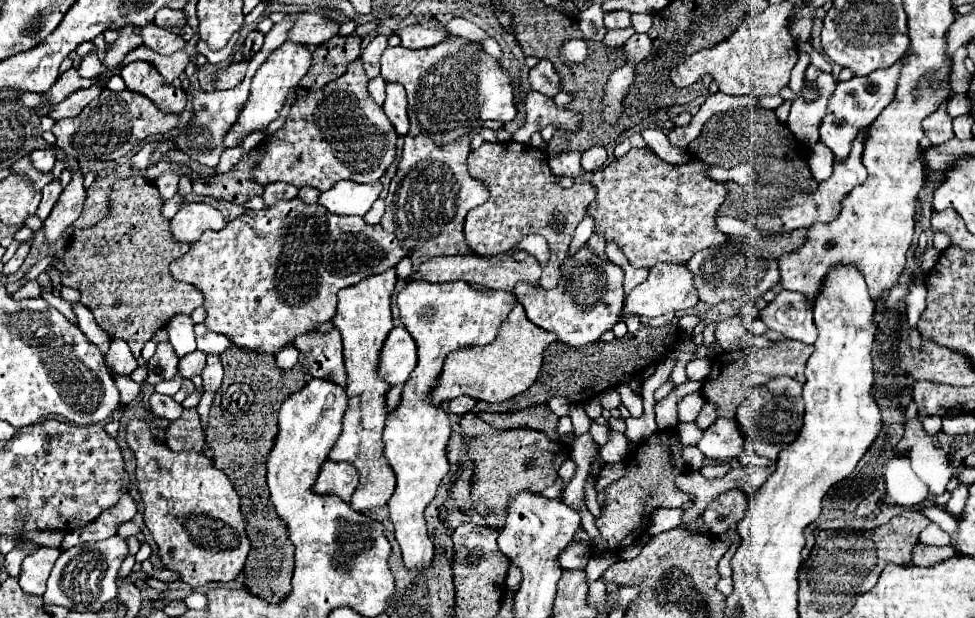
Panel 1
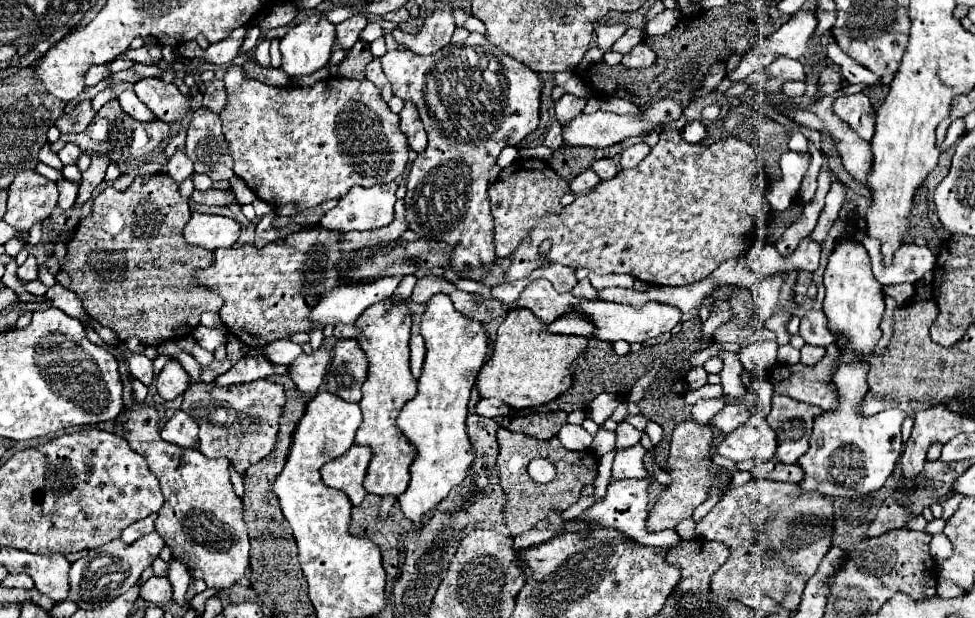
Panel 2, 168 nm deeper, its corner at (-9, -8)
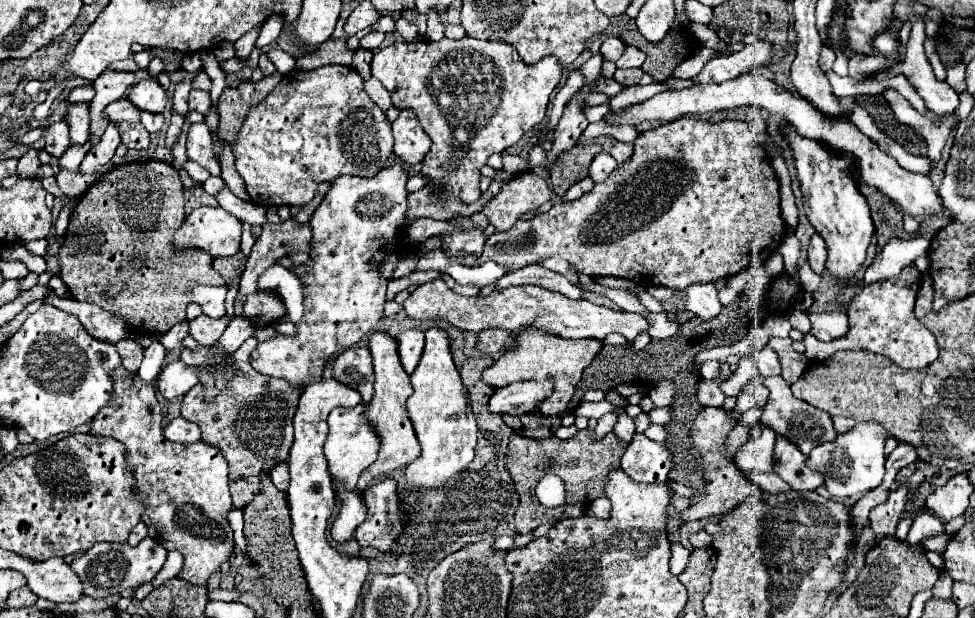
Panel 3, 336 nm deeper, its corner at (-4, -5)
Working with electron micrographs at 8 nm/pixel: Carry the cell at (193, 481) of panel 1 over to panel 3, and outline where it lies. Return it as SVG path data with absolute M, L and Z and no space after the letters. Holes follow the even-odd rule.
M118 367L112 371L114 389L108 403L100 409L100 413L92 419L90 433L104 435L116 439L126 449L128 469L134 475L134 493L144 503L144 513L140 519L148 527L148 535L156 539L166 551L180 551L184 555L184 567L178 573L178 579L184 579L192 585L206 585L208 577L220 569L222 561L232 555L234 539L232 529L226 521L230 511L230 491L228 491L228 463L220 449L204 443L172 443L162 433L162 417L160 417L160 403L156 399L154 383L144 383L136 373Z

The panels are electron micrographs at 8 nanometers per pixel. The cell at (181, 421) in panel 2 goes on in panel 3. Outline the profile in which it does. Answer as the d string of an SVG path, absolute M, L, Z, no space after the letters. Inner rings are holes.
M176 417L164 427L164 435L176 443L192 443L200 439L200 427L192 421L186 421L184 417Z

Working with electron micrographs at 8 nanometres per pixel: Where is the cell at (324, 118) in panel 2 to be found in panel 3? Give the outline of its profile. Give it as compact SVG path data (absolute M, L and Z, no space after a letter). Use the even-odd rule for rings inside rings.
M326 65L326 67L314 69L314 71L294 69L294 71L286 73L282 77L282 81L276 85L276 89L260 105L250 109L250 113L248 113L248 117L246 117L242 129L240 129L238 137L236 137L234 155L236 155L236 169L238 169L238 173L242 175L242 179L246 183L246 191L248 191L252 203L258 203L258 205L264 205L264 207L270 207L270 205L274 205L274 207L280 207L280 205L302 207L302 205L312 201L312 197L316 193L316 187L322 181L334 181L336 177L346 175L346 173L350 173L350 175L364 175L364 177L376 175L382 167L388 165L388 157L392 155L392 145L394 145L394 139L392 139L390 123L388 123L386 115L380 109L376 109L376 105L372 105L370 97L364 93L364 81L356 73L356 69L346 67L346 65Z

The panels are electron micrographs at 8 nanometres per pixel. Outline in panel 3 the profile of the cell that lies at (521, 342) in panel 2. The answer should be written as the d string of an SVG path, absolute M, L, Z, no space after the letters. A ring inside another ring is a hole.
M526 329L518 335L518 347L514 351L504 353L492 367L484 371L484 381L492 387L504 387L516 381L528 381L536 379L542 381L544 377L552 377L556 381L556 391L544 405L540 405L540 411L544 415L562 415L568 411L568 403L572 399L574 387L582 377L582 371L592 363L592 359L600 353L604 341L596 339L566 339L558 335L544 333L540 329Z

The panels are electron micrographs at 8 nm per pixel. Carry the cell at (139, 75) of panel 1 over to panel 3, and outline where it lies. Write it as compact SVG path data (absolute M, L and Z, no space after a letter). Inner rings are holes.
M148 77L148 79L142 79L140 83L136 83L130 89L128 99L138 109L148 111L148 113L162 113L166 109L166 105L168 105L168 95L154 77Z

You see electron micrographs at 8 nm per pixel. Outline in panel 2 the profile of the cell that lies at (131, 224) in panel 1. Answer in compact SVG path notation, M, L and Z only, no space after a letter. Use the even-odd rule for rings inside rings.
M167 174L137 176L123 192L105 188L95 198L93 212L77 226L69 240L67 264L63 266L63 272L71 278L69 290L75 292L83 308L99 324L111 328L121 342L135 336L143 346L159 346L163 340L185 338L199 324L201 312L217 312L221 308L219 296L193 284L193 270L211 264L213 254L185 242L183 226L189 222L189 216L189 202L179 196L179 186Z

